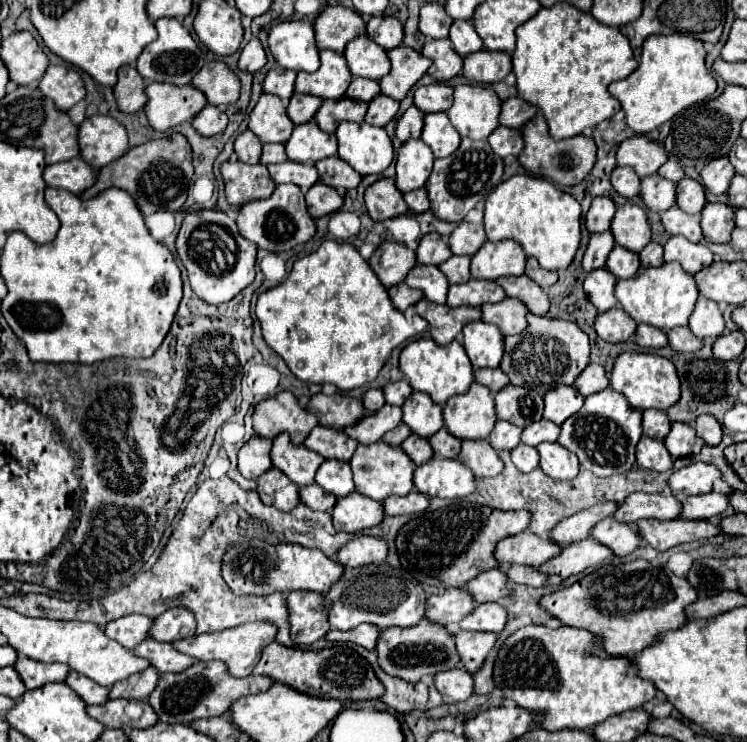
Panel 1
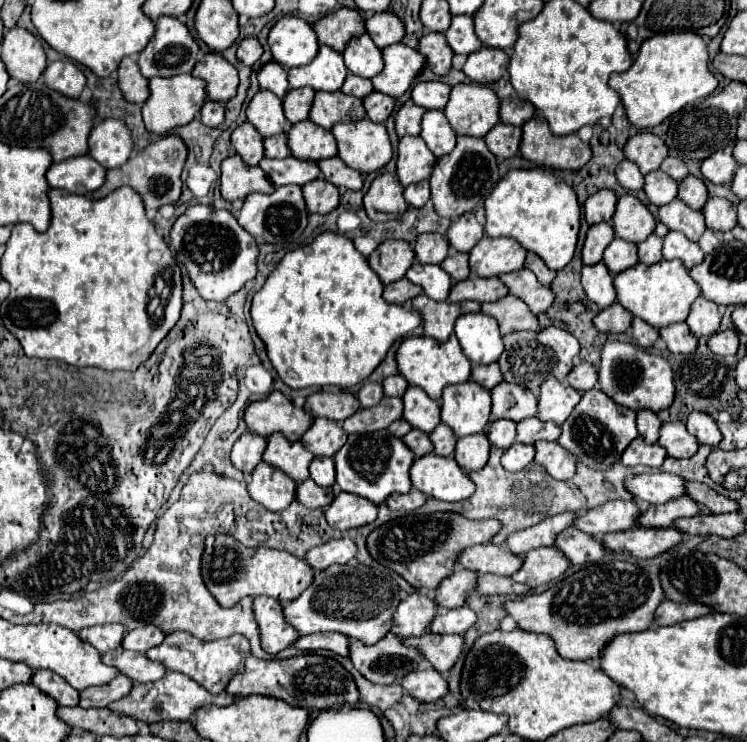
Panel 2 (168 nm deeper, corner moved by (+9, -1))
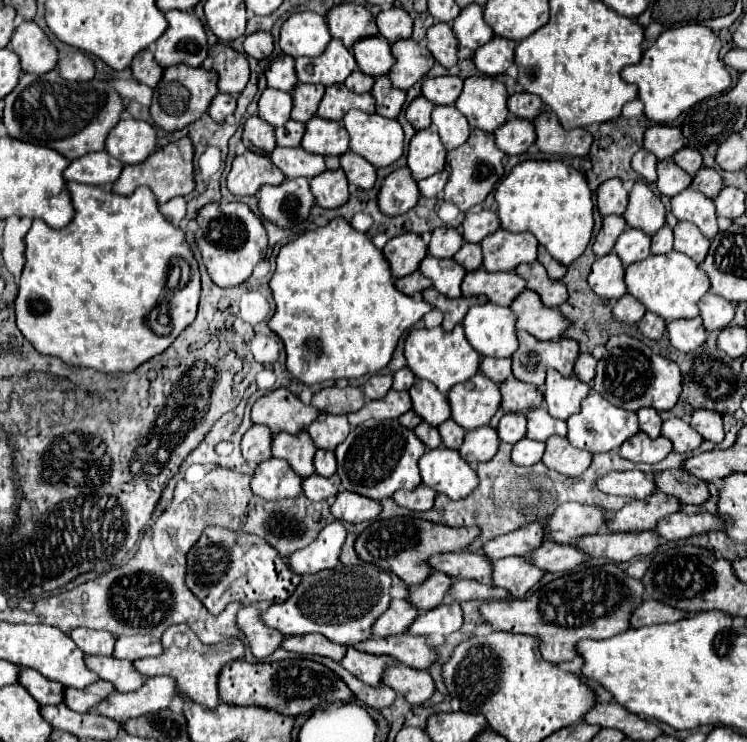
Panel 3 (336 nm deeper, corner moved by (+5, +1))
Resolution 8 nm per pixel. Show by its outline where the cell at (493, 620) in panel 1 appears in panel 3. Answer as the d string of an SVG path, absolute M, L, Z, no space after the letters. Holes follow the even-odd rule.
M441 603L435 609L423 611L417 615L417 619L411 623L409 633L411 635L451 635L453 631L459 631L463 625L463 617L461 617L461 607L457 603Z

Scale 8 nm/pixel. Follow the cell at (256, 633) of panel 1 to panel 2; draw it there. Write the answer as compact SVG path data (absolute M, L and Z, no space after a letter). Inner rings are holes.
M175 631L165 637L165 641L151 651L147 651L147 657L153 661L165 663L171 671L181 671L201 683L211 693L221 693L229 685L229 681L245 669L245 659L249 655L249 639L243 635L231 635L227 639L217 641L201 641L193 635L187 635L185 631Z

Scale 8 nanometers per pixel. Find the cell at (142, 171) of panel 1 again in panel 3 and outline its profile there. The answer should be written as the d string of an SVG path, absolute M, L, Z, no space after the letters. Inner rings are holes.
M179 139L175 143L169 143L167 147L155 151L153 155L149 155L143 163L125 165L119 181L115 181L115 185L111 189L117 195L131 195L137 187L145 185L145 187L149 187L155 193L159 205L167 203L173 197L179 197L179 195L191 195L191 191L195 189L193 155L195 155L195 147L193 147L193 143L189 139Z

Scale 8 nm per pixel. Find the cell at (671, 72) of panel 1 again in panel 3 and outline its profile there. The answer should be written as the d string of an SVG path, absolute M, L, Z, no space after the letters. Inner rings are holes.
M691 23L667 29L643 53L637 65L627 65L621 71L621 77L639 87L639 99L645 103L645 115L651 121L669 123L695 103L721 95L729 89L731 77L725 69L725 63L719 59L721 45L719 35L705 25Z

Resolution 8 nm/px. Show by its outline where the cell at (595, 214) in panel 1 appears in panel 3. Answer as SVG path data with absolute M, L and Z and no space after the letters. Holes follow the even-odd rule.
M609 179L597 189L597 207L601 215L623 215L627 209L627 197L629 193L623 189L621 179Z

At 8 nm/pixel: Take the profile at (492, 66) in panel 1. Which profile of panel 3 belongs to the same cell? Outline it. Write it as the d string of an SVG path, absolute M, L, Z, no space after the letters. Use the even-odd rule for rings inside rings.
M493 37L489 43L475 51L473 63L483 75L501 75L509 69L509 65L513 65L513 49L515 41L505 37Z

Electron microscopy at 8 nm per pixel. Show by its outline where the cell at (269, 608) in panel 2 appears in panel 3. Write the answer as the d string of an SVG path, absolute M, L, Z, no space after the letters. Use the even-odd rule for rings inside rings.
M243 607L237 613L235 623L245 635L245 643L257 661L271 655L283 641L281 633L275 633L275 629L267 629L267 625L259 621L259 611L255 607Z

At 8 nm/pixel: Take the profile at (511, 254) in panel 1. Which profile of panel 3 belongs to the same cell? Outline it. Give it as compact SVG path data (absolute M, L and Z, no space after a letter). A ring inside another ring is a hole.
M499 229L481 241L483 267L487 271L513 271L521 263L537 259L537 239L531 233L511 233Z

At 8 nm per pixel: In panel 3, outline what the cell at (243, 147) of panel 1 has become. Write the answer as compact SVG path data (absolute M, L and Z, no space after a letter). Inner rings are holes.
M253 115L243 125L243 143L247 149L269 155L277 143L275 143L275 127L263 121L261 117Z

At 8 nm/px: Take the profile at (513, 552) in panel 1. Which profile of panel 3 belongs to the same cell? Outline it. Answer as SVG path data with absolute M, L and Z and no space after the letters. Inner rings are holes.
M467 551L441 553L433 555L429 565L433 571L441 571L451 579L475 579L479 583L491 583L491 563L483 555Z

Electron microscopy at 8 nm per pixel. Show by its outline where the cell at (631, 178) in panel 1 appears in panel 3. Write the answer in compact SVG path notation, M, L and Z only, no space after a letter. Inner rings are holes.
M639 149L631 161L633 169L645 177L647 181L655 181L657 179L657 157L651 153L651 151L645 151L645 149Z

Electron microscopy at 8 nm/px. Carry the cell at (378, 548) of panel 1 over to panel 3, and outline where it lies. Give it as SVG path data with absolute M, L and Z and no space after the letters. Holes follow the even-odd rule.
M333 521L323 527L319 537L311 545L295 551L287 559L287 565L297 575L313 575L323 569L333 569L339 563L343 543L345 543L345 527L341 521Z

